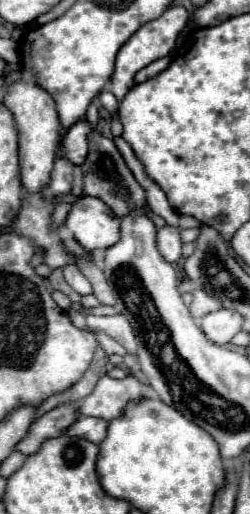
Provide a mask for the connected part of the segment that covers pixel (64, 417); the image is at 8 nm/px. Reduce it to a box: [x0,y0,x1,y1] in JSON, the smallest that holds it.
[16,404,78,454]

